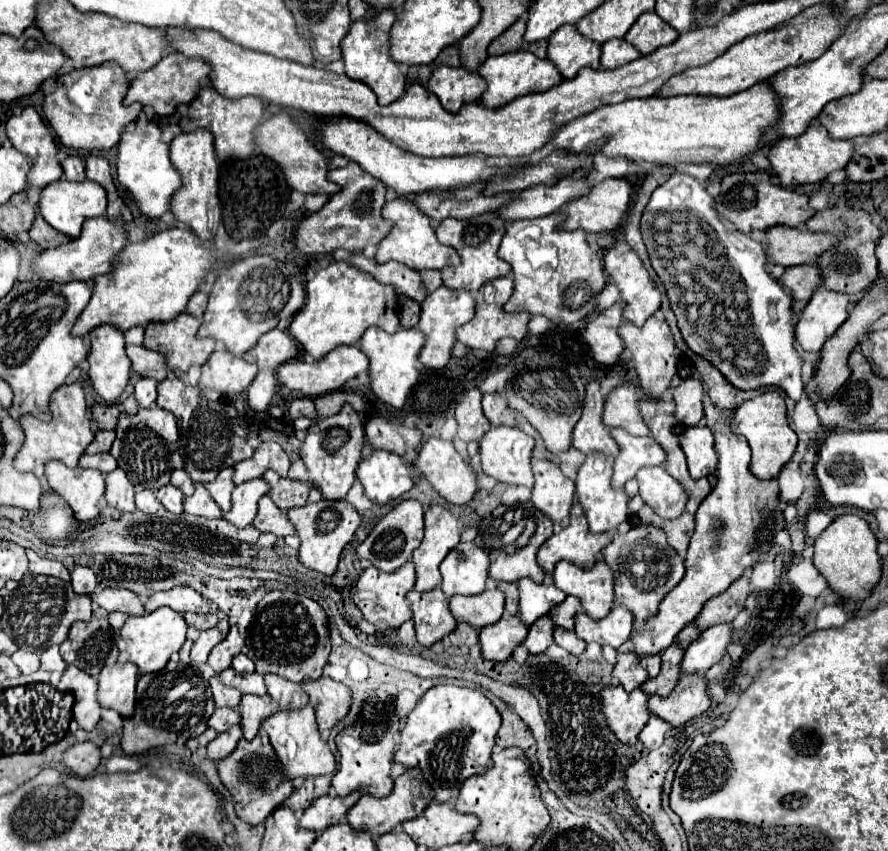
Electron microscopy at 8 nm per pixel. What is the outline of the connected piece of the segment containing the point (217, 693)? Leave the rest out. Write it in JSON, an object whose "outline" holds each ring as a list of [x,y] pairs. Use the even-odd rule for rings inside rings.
{"outline":[[[211,677],[211,691],[213,691],[213,699],[217,707],[237,707],[241,701],[241,691],[235,687],[225,685],[219,677]]]}

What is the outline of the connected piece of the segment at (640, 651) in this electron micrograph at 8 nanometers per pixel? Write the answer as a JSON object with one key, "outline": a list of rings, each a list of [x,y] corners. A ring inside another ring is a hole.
{"outline":[[[709,397],[703,399],[703,411],[707,417],[707,427],[711,427],[711,431],[715,433],[719,481],[697,511],[695,533],[685,555],[685,577],[661,601],[657,617],[651,617],[651,621],[645,623],[645,631],[633,637],[637,655],[655,655],[667,649],[675,641],[677,633],[699,615],[705,601],[723,593],[735,579],[743,575],[745,569],[759,563],[763,555],[773,547],[775,533],[785,529],[785,517],[781,509],[783,499],[779,495],[777,479],[763,481],[749,471],[751,449],[747,439],[731,431],[729,421],[725,421],[729,417],[725,417],[723,409],[719,409]]]}

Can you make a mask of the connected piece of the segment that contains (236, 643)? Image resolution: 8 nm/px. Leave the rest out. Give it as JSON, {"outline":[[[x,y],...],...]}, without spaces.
{"outline":[[[231,625],[229,635],[227,635],[219,645],[213,647],[207,663],[213,667],[215,673],[219,673],[219,669],[227,669],[227,667],[231,665],[231,659],[233,659],[239,651],[243,651],[243,645],[245,645],[245,641],[243,641],[237,625]]]}

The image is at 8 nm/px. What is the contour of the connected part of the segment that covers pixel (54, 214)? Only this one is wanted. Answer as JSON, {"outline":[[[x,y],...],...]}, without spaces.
{"outline":[[[55,181],[51,185],[47,185],[43,191],[41,191],[41,201],[39,201],[39,213],[45,217],[45,221],[69,235],[69,237],[79,237],[81,233],[81,225],[85,219],[89,217],[97,217],[97,215],[103,215],[107,209],[107,195],[105,195],[105,189],[93,181],[81,181],[81,183],[73,183],[73,181]]]}

